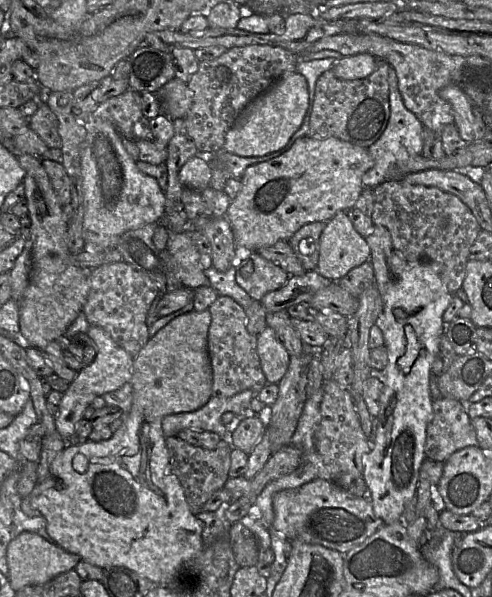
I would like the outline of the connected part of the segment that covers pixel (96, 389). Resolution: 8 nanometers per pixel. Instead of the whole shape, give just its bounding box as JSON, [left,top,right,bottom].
[55,325,133,440]

